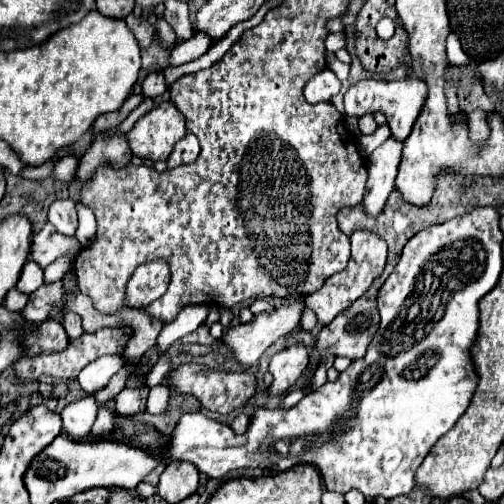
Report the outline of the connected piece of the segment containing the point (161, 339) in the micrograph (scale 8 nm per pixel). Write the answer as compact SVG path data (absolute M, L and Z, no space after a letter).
M187 305L183 307L183 311L169 323L163 327L163 331L157 337L157 343L161 347L161 353L177 339L185 337L187 333L193 333L207 317L209 313L209 305Z

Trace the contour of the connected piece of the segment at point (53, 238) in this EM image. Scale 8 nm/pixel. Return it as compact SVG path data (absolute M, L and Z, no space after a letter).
M45 223L43 229L33 237L31 257L45 269L49 263L63 255L77 255L81 251L81 245L75 237L61 235L53 229L53 225Z

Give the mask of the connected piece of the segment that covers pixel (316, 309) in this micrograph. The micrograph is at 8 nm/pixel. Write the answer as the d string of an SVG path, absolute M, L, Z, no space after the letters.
M357 231L351 235L351 257L349 263L343 271L331 275L323 287L311 295L305 297L305 305L317 315L319 325L327 325L335 319L337 313L341 313L343 309L347 309L355 299L359 299L369 285L373 283L375 277L379 277L385 269L385 259L387 259L387 245L385 241L381 241L381 237L377 237L375 233L369 231Z

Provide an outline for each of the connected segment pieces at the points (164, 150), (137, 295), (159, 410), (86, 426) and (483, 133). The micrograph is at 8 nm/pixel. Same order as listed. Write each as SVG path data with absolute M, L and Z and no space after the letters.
M173 101L159 103L153 111L143 115L127 133L133 155L141 159L167 159L173 145L187 133L185 117Z
M151 261L139 265L127 285L127 305L141 309L167 291L169 265L165 261Z
M157 385L151 389L149 393L149 403L147 403L147 413L151 413L153 417L167 417L167 409L169 409L169 389L163 385Z
M85 395L83 399L77 399L65 405L61 411L61 419L63 419L63 431L67 433L67 437L69 439L87 437L97 419L99 407L101 405L97 403L95 395Z
M477 109L473 113L469 113L471 117L471 139L475 143L483 143L489 135L489 129L487 129L487 123L485 123L485 111Z

